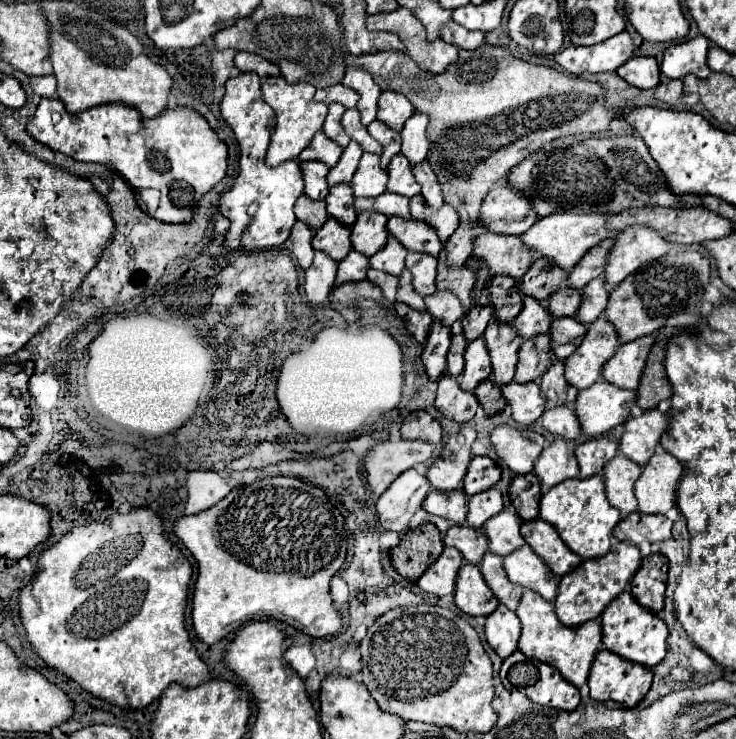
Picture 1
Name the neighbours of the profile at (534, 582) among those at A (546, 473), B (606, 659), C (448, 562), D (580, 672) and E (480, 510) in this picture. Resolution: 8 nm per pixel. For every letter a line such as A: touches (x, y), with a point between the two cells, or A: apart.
A: apart
B: apart
C: apart
D: touches (538, 593)
E: apart

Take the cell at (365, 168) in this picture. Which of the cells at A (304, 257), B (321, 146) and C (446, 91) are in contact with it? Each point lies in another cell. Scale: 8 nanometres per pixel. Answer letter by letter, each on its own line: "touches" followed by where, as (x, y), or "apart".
A: apart
B: apart
C: apart

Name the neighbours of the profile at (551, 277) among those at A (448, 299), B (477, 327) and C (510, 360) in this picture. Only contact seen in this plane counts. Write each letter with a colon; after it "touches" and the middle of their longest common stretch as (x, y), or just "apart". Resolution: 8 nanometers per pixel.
A: apart
B: apart
C: apart

